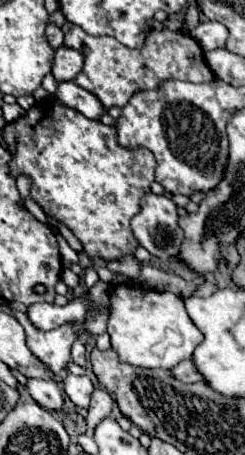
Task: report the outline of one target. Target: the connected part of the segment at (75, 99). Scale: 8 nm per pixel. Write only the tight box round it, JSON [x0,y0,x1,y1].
[54,81,106,119]

